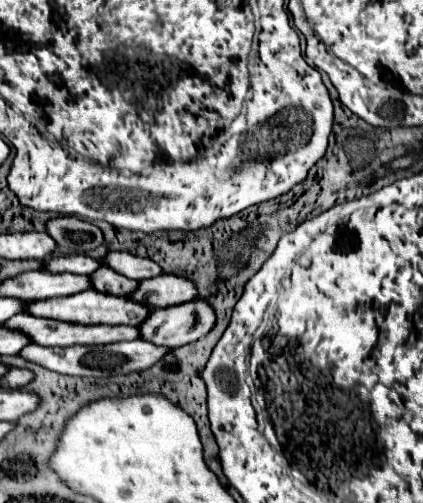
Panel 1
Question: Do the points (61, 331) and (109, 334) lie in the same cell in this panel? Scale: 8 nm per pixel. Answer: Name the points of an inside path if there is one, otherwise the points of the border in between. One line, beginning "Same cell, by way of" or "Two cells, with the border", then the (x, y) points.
Same cell, by way of (85, 336)

